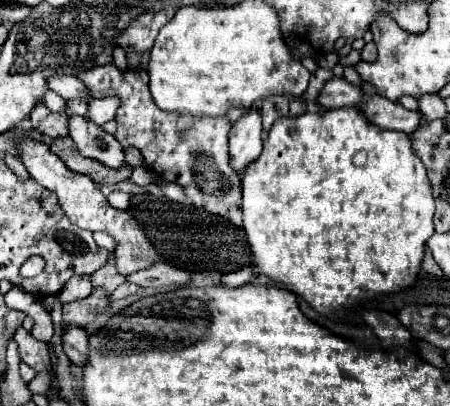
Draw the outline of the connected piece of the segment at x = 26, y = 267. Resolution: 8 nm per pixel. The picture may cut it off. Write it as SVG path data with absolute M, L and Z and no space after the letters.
M39 256L30 257L20 269L20 275L31 278L39 275L45 266L44 260Z

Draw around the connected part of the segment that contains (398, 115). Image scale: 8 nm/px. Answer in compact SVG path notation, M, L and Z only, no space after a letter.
M381 95L369 97L367 105L363 107L363 113L371 123L379 125L381 129L403 131L409 135L419 127L423 119L421 111L409 111L399 101L391 101Z

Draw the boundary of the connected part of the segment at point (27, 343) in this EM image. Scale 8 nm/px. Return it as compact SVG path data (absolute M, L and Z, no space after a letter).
M23 327L15 331L13 339L19 345L21 361L29 363L29 367L33 367L35 371L51 371L51 359L49 359L47 343L31 337L31 333L25 331Z

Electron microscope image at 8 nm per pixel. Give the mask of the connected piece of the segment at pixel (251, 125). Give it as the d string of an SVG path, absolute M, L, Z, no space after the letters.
M247 109L229 131L229 155L235 171L245 169L261 153L263 145L263 125L261 111Z

